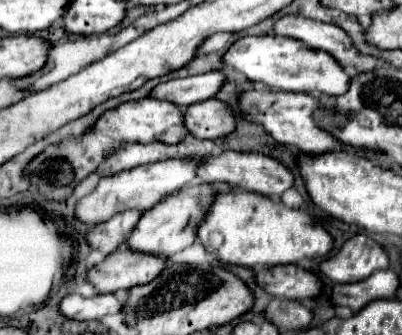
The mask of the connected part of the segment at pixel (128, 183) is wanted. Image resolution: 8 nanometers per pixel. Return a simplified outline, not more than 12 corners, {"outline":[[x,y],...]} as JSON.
{"outline":[[183,158],[101,176],[77,202],[95,226],[129,208],[147,210],[195,178]]}

